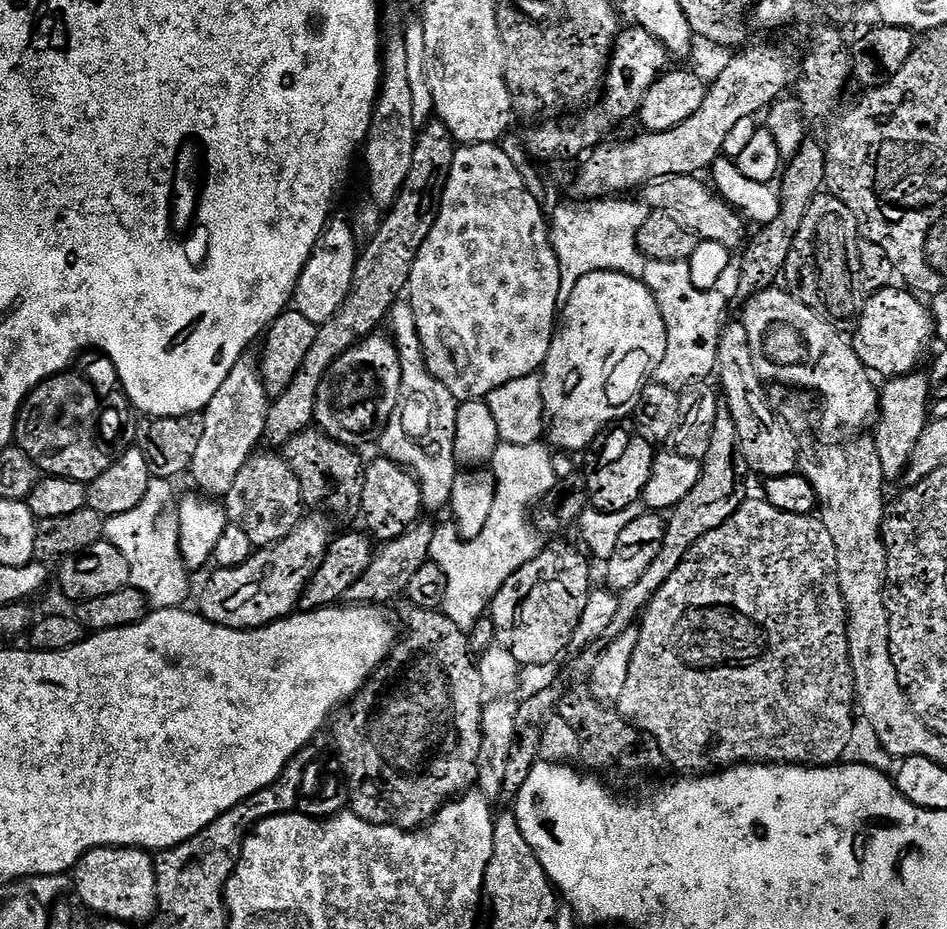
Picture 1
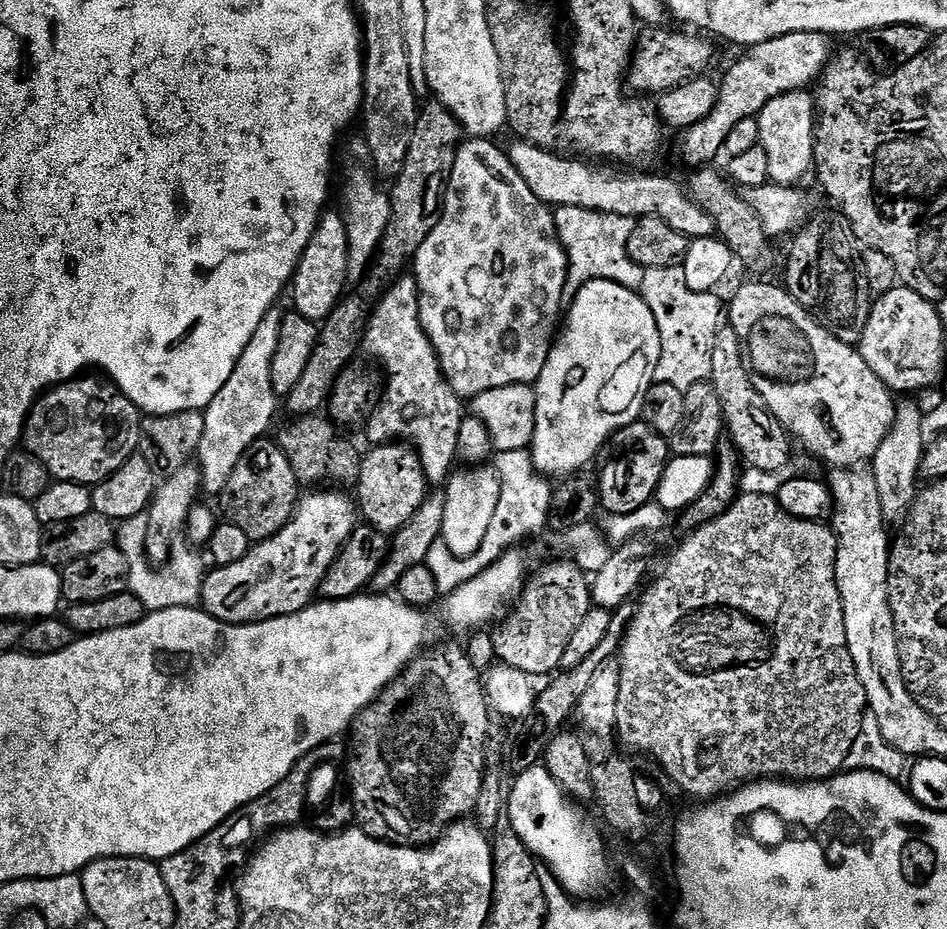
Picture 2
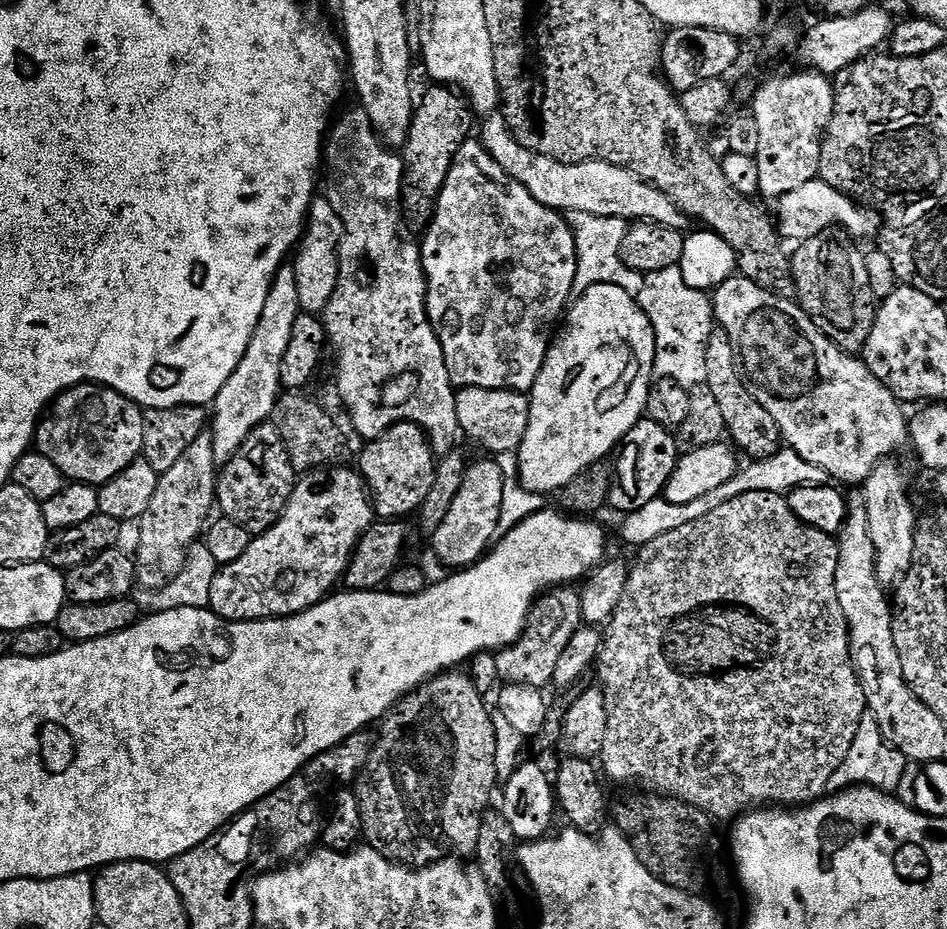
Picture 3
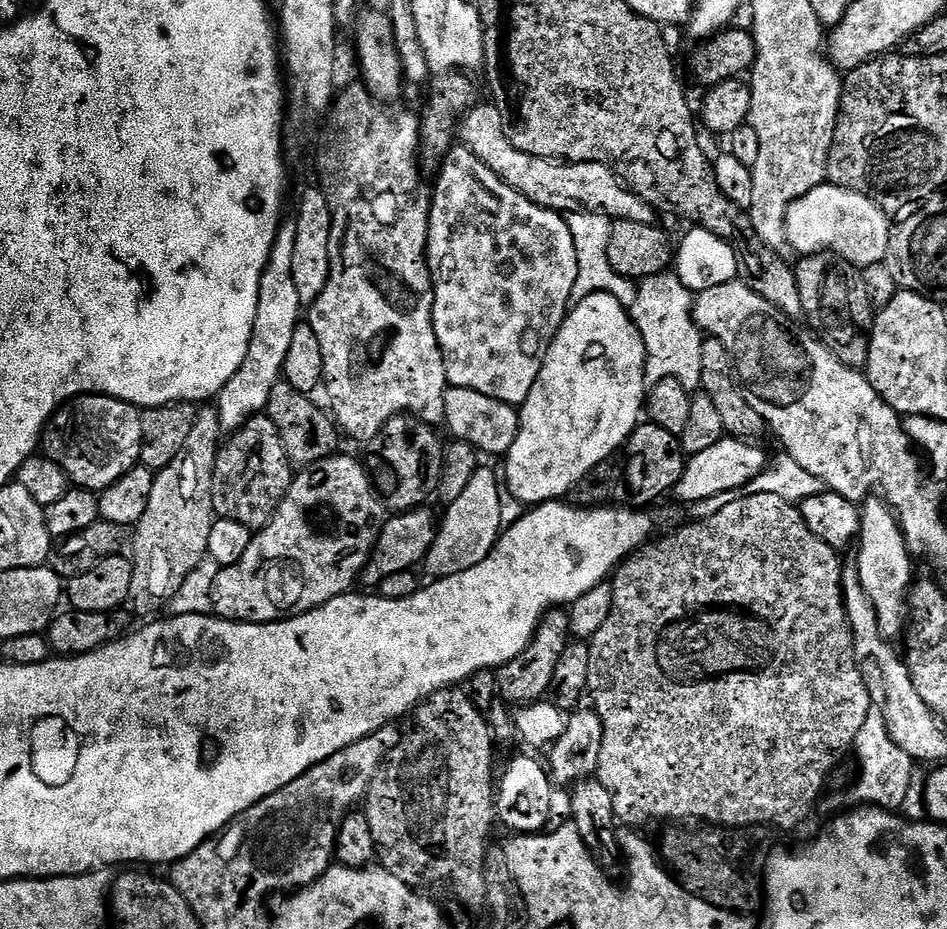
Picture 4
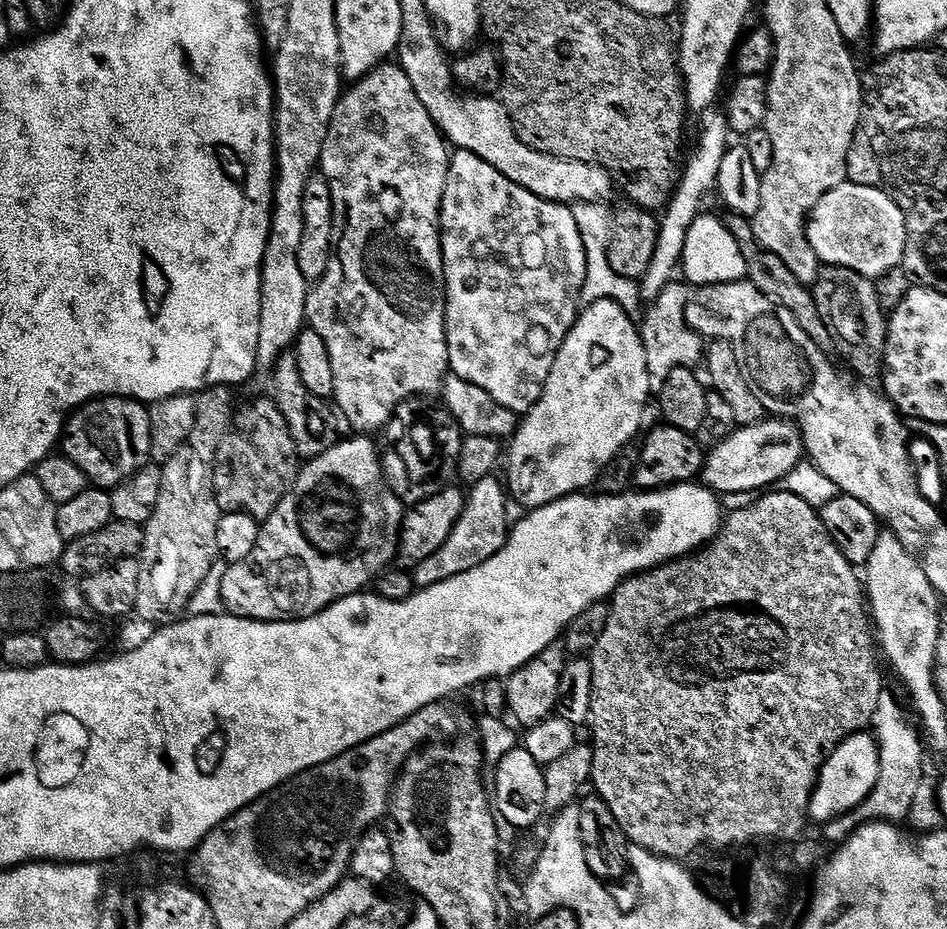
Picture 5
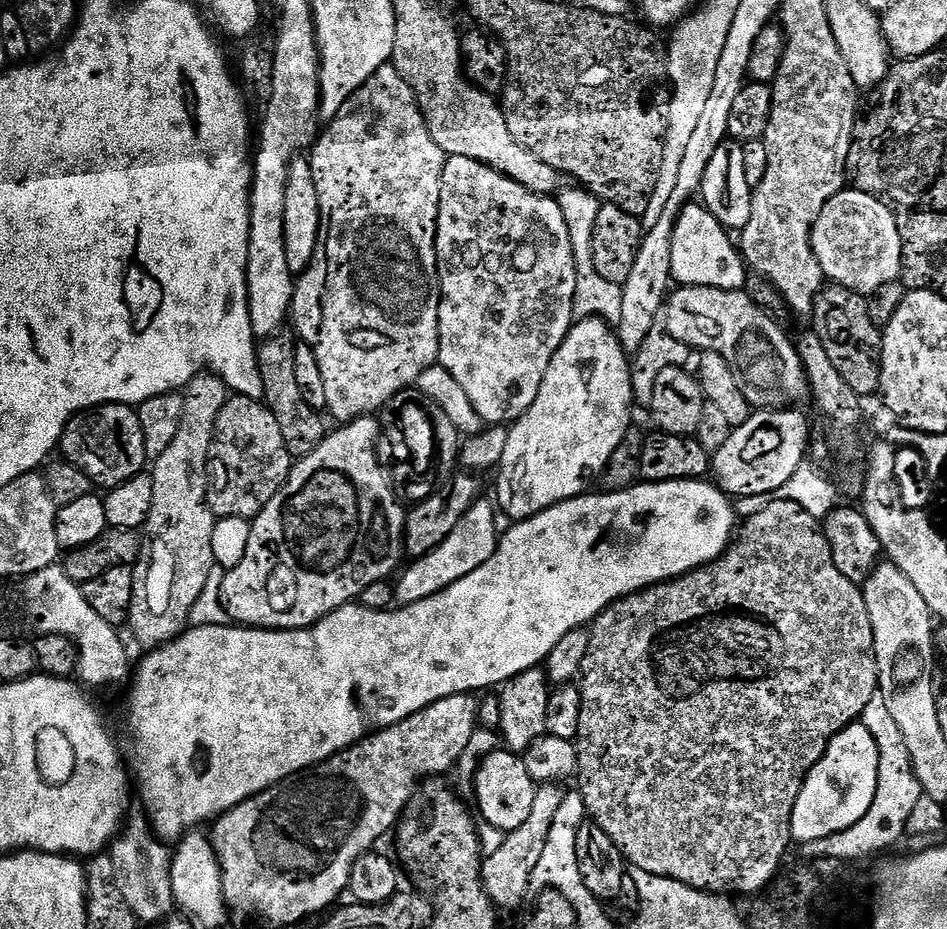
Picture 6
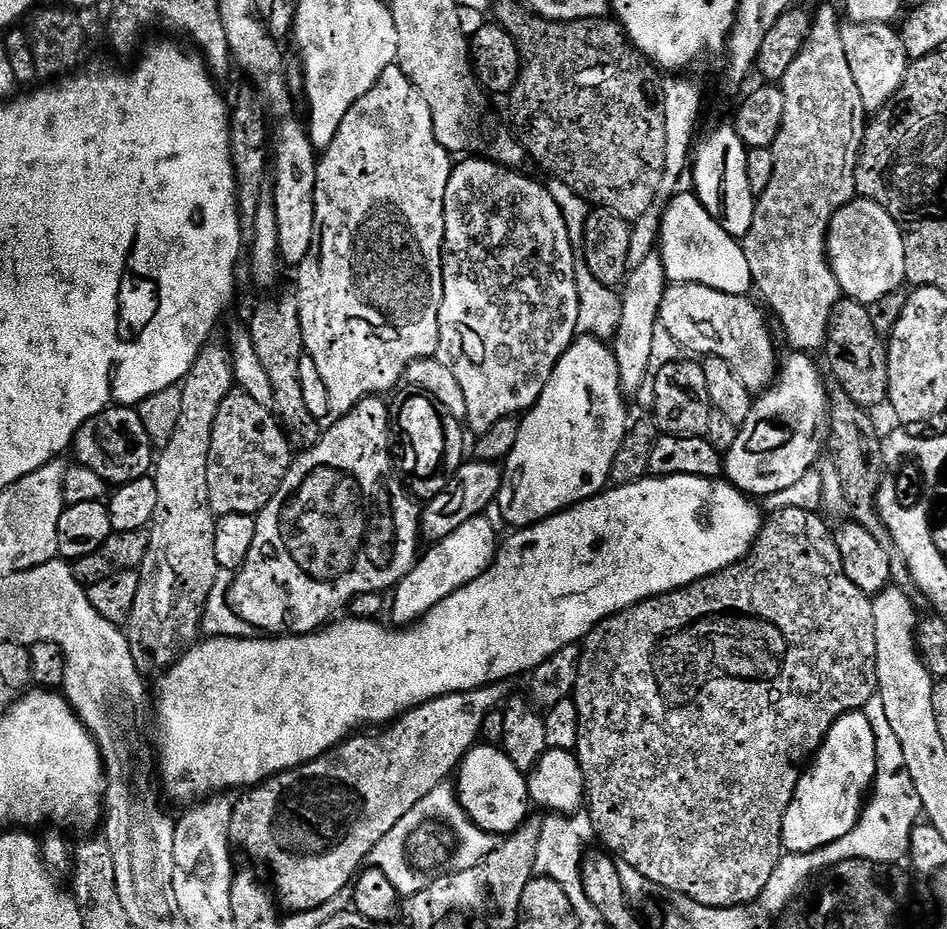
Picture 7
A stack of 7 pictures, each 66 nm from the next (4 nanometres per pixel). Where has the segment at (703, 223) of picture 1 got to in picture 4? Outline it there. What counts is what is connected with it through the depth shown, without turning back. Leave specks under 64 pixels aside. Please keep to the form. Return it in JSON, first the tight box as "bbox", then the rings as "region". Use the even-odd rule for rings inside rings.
{"bbox":[458,103,657,223],"region":[[[481,103],[464,115],[458,136],[463,147],[470,149],[482,162],[486,162],[486,166],[490,166],[490,170],[494,170],[494,174],[498,174],[498,178],[505,180],[511,188],[518,190],[538,206],[551,208],[553,212],[561,214],[580,209],[599,212],[613,221],[657,223],[657,209],[643,200],[638,192],[633,192],[608,165],[547,160],[518,150],[518,146],[514,146],[514,142],[510,142],[508,137],[505,113],[501,109],[500,112],[492,104]]]}

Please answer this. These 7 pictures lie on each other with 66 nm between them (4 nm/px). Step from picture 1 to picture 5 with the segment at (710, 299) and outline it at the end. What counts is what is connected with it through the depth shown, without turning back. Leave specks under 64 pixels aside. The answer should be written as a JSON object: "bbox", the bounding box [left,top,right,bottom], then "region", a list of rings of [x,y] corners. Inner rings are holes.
{"bbox":[640,282,701,390],"region":[[[673,282],[658,294],[656,300],[647,305],[648,313],[645,314],[643,322],[640,322],[640,329],[647,362],[648,384],[651,389],[659,390],[674,370],[695,369],[701,363],[701,337],[697,336],[686,322],[685,312],[689,299],[689,285],[684,282]]]}

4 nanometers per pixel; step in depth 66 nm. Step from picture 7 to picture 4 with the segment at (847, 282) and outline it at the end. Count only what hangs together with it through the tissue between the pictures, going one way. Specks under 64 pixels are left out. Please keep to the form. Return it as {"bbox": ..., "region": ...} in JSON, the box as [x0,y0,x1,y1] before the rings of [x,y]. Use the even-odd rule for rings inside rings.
{"bbox":[785,182,894,270],"region":[[[831,182],[819,184],[817,188],[789,204],[785,216],[785,228],[789,245],[793,249],[797,248],[801,257],[814,256],[817,252],[827,252],[833,256],[840,256],[861,270],[868,268],[871,264],[885,263],[889,259],[887,256],[890,256],[890,249],[894,244],[893,221],[889,213],[885,212],[873,197],[864,196],[861,192],[842,188],[839,184]]]}

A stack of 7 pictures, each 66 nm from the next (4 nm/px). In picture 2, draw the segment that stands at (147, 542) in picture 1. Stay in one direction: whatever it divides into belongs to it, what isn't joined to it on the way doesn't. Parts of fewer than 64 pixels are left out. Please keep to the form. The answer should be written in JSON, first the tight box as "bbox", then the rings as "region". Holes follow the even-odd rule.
{"bbox":[116,515,208,611],"region":[[[147,515],[135,516],[132,519],[123,521],[117,527],[116,546],[120,549],[120,552],[125,554],[131,568],[130,578],[128,579],[129,591],[142,599],[147,611],[190,608],[199,605],[203,599],[204,578],[208,572],[208,566],[205,566],[204,560],[199,553],[201,551],[197,547],[189,547],[188,559],[185,562],[176,564],[174,562],[170,567],[162,569],[152,568],[145,548],[147,533]]]}

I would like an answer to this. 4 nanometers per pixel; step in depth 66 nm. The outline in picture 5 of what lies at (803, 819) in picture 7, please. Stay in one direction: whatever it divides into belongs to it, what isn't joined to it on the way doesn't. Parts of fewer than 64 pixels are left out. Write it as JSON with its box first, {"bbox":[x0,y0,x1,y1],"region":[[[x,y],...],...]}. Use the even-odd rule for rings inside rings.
{"bbox":[808,731,879,826],"region":[[[867,731],[847,736],[828,755],[828,760],[822,766],[820,776],[816,779],[816,789],[812,791],[812,797],[808,803],[809,817],[813,821],[816,819],[821,826],[824,826],[854,810],[874,790],[878,774],[879,748],[875,737]]]}

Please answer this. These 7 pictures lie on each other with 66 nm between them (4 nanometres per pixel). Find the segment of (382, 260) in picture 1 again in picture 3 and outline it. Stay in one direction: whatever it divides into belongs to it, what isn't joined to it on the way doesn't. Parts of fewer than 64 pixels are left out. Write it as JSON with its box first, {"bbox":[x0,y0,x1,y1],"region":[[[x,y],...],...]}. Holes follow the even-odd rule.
{"bbox":[402,83,474,226],"region":[[[433,83],[431,87],[425,90],[424,97],[421,100],[419,97],[418,103],[415,105],[410,134],[402,149],[404,157],[402,208],[407,219],[409,216],[410,219],[417,220],[421,226],[427,225],[431,221],[436,210],[436,199],[440,197],[440,191],[446,182],[446,174],[450,174],[450,166],[454,162],[458,150],[462,150],[464,143],[473,135],[472,120],[474,121],[474,113],[467,99],[457,89],[446,84]]]}

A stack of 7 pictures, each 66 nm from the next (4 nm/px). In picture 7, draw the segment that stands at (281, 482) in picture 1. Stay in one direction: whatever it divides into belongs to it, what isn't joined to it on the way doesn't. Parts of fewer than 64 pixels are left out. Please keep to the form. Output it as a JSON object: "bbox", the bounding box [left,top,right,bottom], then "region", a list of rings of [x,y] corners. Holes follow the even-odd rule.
{"bbox":[208,386,294,517],"region":[[[239,386],[233,387],[230,394],[226,394],[226,402],[218,406],[218,418],[214,418],[214,430],[210,438],[210,454],[208,455],[208,493],[210,506],[217,517],[230,514],[246,514],[256,516],[274,498],[278,486],[286,478],[292,467],[294,449],[288,443],[288,437],[280,426],[279,419],[269,409],[258,406],[248,392],[243,392]]]}

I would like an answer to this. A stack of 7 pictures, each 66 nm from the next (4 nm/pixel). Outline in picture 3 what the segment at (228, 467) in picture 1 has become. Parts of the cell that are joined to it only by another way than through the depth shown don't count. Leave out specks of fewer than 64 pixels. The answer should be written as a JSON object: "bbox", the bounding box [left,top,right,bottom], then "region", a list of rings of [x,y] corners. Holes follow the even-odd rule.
{"bbox":[210,266,301,466],"region":[[[285,266],[276,273],[270,294],[266,294],[262,318],[258,318],[258,326],[254,326],[254,334],[250,338],[250,346],[246,346],[246,354],[242,354],[242,362],[238,362],[234,374],[226,378],[226,386],[222,386],[215,398],[214,411],[210,416],[210,431],[217,465],[223,466],[230,458],[234,458],[234,454],[238,454],[238,446],[242,446],[248,435],[271,417],[274,406],[282,395],[282,358],[286,358],[286,346],[290,346],[294,322],[301,314],[296,270],[295,267]]]}

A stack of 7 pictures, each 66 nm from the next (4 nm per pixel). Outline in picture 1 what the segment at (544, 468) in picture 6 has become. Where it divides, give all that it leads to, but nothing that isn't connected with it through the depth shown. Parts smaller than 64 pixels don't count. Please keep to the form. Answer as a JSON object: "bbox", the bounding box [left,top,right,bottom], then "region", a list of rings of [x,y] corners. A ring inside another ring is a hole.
{"bbox":[542,272,668,452],"region":[[[595,272],[594,274],[586,274],[586,278],[582,278],[578,282],[578,286],[574,286],[574,292],[570,297],[569,304],[562,311],[562,327],[552,338],[550,346],[550,354],[546,358],[542,369],[542,379],[544,381],[544,414],[546,420],[546,440],[553,449],[561,448],[564,452],[580,452],[592,447],[592,443],[596,440],[597,434],[604,431],[605,428],[615,425],[617,422],[624,422],[627,416],[633,415],[634,409],[642,390],[655,377],[658,366],[666,358],[666,342],[668,341],[668,327],[662,316],[660,303],[654,298],[654,294],[648,287],[644,285],[643,279],[635,276],[627,276],[621,272]]]}

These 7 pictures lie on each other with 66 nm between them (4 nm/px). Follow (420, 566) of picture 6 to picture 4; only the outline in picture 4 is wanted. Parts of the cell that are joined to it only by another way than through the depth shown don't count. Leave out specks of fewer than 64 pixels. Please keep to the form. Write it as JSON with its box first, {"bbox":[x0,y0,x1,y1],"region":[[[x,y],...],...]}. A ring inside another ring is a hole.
{"bbox":[422,466,506,577],"region":[[[481,466],[474,478],[470,478],[466,490],[462,490],[462,495],[447,505],[448,513],[439,521],[434,546],[430,546],[422,565],[423,571],[429,572],[429,577],[462,574],[462,570],[478,566],[478,562],[482,562],[492,553],[492,547],[500,541],[501,531],[506,524],[500,488],[502,492],[501,477],[499,480],[488,466]]]}

